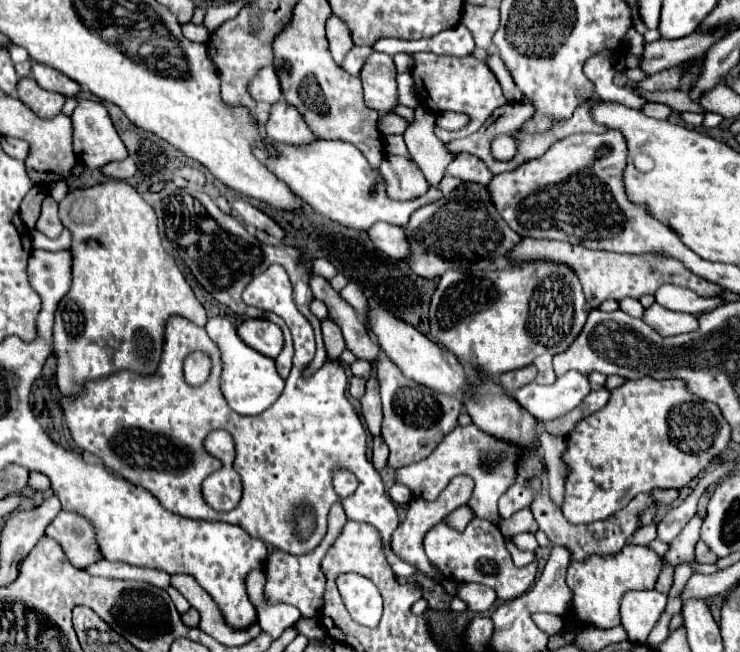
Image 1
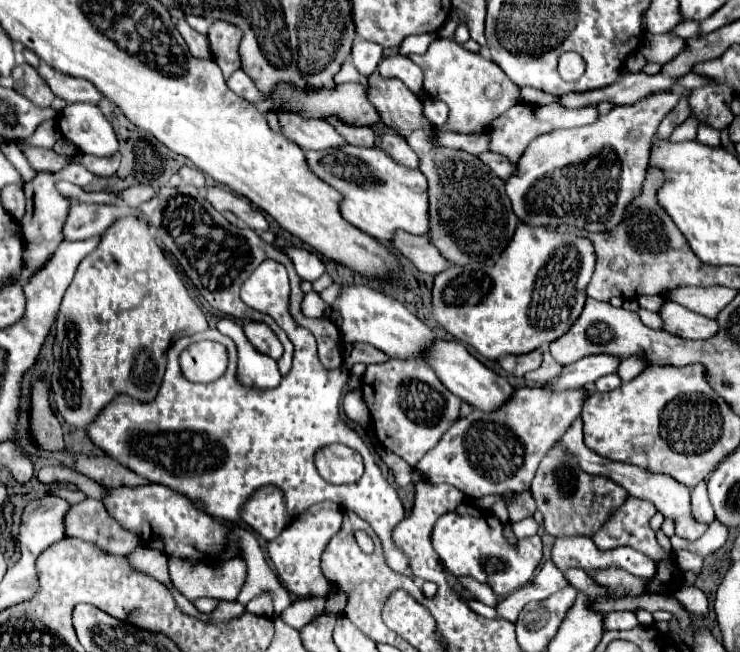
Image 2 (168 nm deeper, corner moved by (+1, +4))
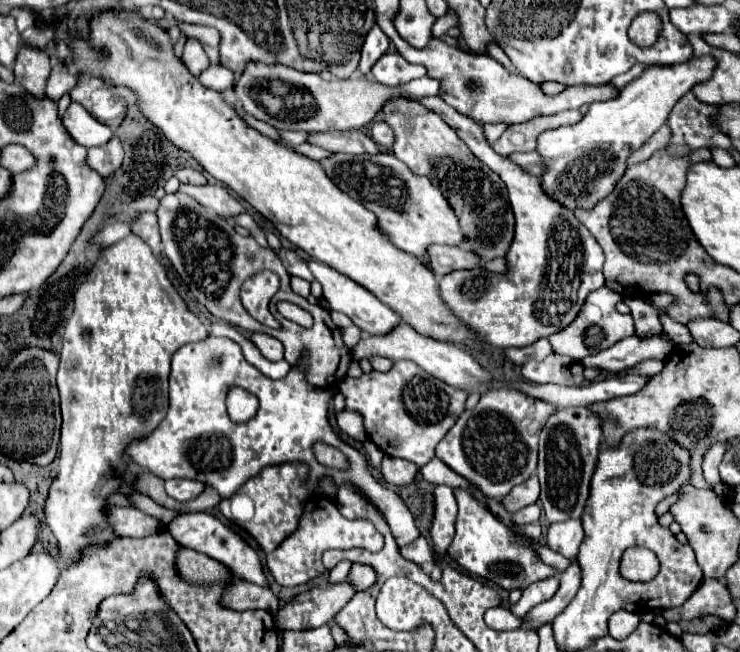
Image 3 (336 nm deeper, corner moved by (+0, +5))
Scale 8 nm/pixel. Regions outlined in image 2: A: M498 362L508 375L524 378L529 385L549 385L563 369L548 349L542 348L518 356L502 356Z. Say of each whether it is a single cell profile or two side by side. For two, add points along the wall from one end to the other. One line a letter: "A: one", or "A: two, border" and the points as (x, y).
A: two, border (544, 349), (540, 364), (529, 371), (524, 377)

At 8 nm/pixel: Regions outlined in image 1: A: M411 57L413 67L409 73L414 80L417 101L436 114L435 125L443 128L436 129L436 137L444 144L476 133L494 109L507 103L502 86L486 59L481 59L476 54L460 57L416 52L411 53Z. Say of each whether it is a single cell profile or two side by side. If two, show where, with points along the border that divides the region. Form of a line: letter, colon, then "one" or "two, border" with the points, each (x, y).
A: two, border (436, 115), (452, 110), (468, 117), (468, 123), (458, 130), (443, 129)

